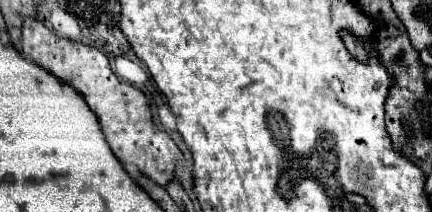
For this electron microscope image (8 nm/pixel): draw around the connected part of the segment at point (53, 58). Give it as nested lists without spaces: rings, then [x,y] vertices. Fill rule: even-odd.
[[[39,17],[23,19],[21,43],[25,57],[31,57],[37,65],[71,83],[79,93],[85,95],[89,107],[97,111],[101,129],[121,163],[133,165],[139,173],[155,181],[159,187],[167,187],[175,179],[175,163],[183,161],[183,153],[179,151],[175,141],[153,123],[147,97],[137,87],[113,73],[109,57],[105,53],[97,51],[93,45],[57,37],[43,25]]]

